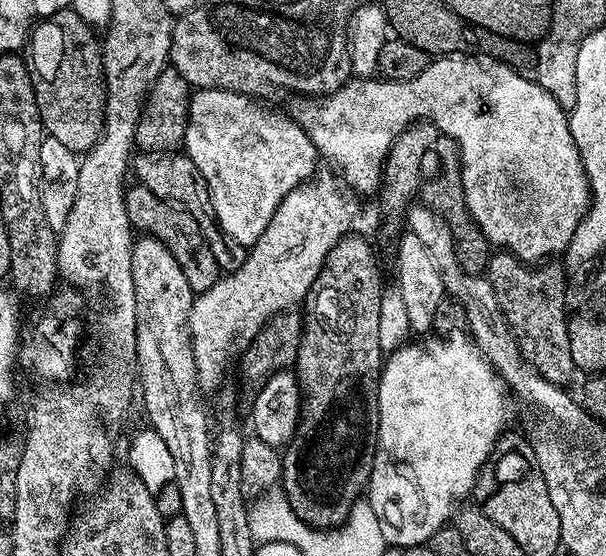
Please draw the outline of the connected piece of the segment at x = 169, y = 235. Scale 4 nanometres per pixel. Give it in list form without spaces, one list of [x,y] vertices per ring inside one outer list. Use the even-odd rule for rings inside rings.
[[[136,183],[134,187],[128,187],[125,192],[127,217],[132,229],[139,234],[154,236],[156,240],[162,240],[167,245],[167,249],[171,251],[173,258],[177,258],[185,279],[189,281],[189,286],[196,294],[209,290],[209,286],[213,286],[219,280],[221,269],[213,250],[209,250],[209,246],[203,241],[203,235],[193,214],[169,200],[157,198],[157,194],[153,194],[153,190],[149,190],[143,184]]]

